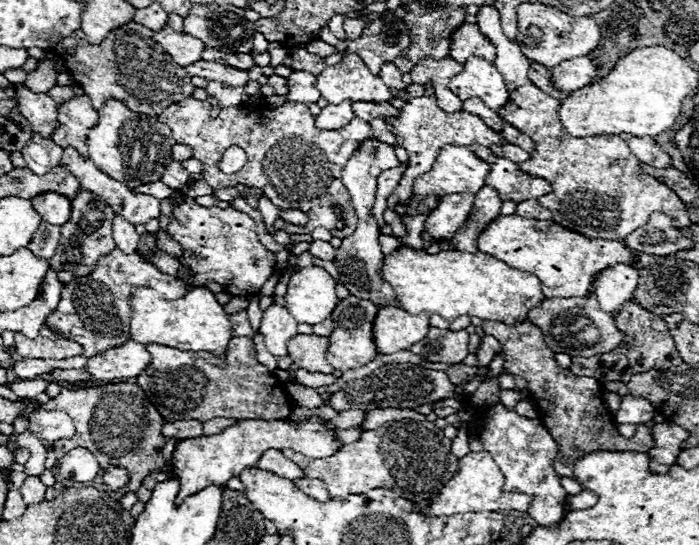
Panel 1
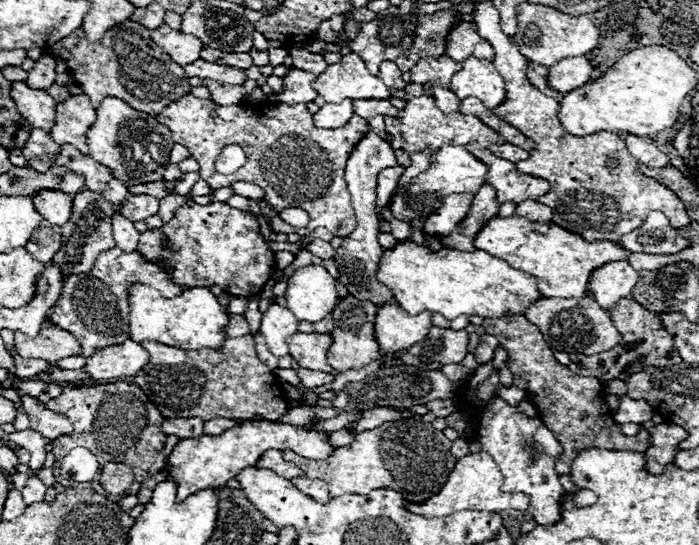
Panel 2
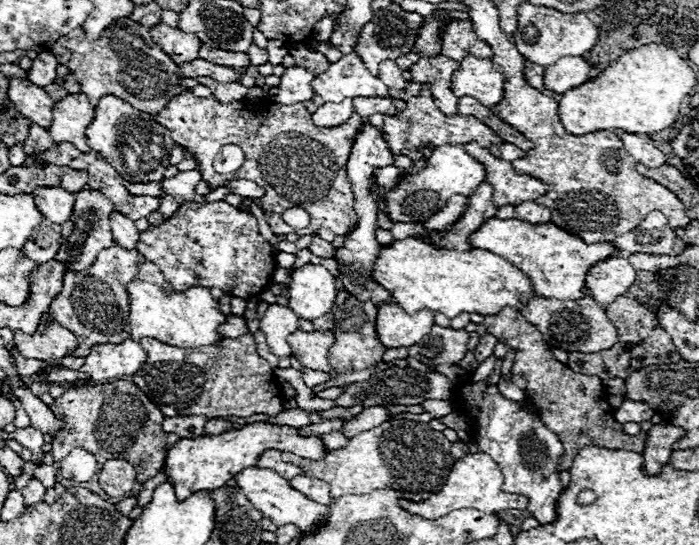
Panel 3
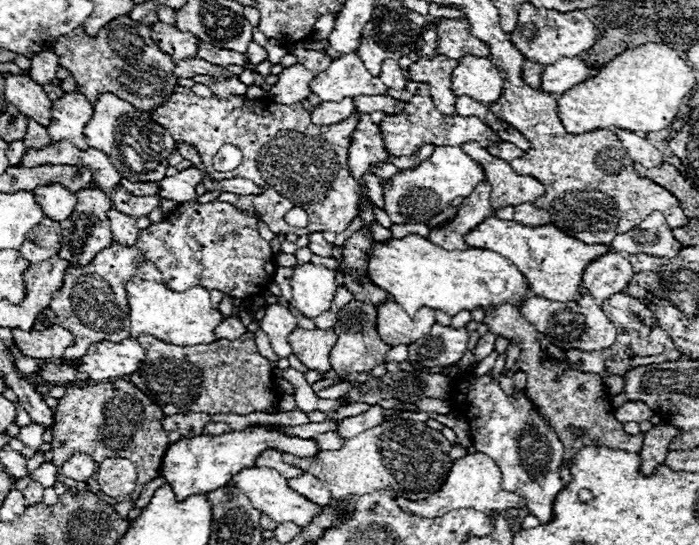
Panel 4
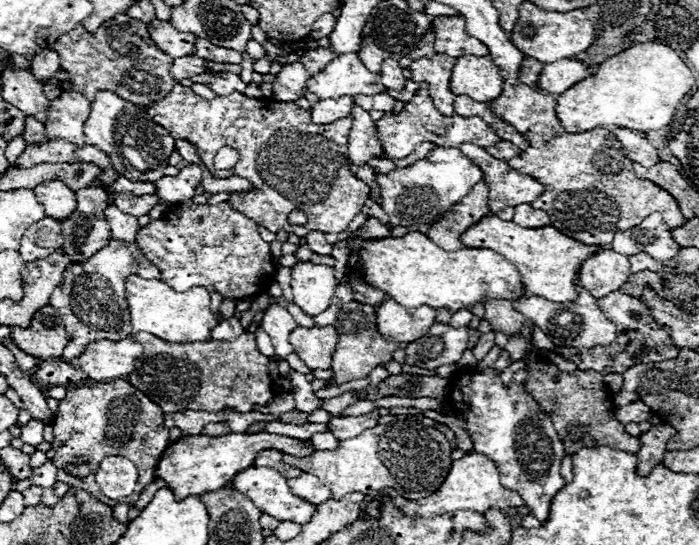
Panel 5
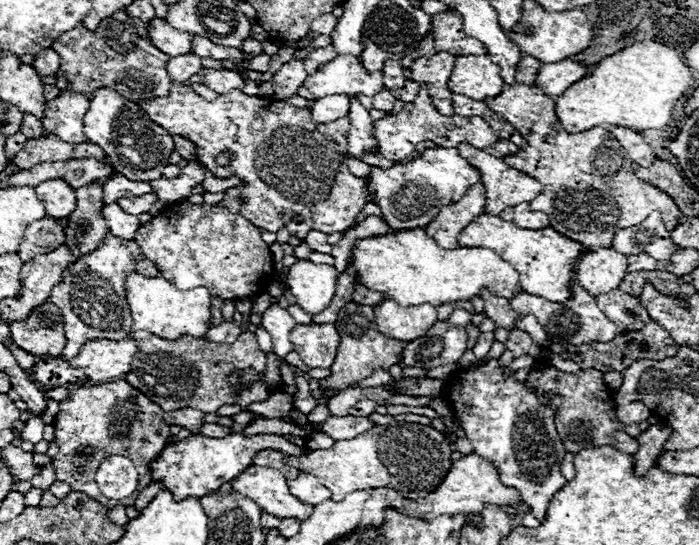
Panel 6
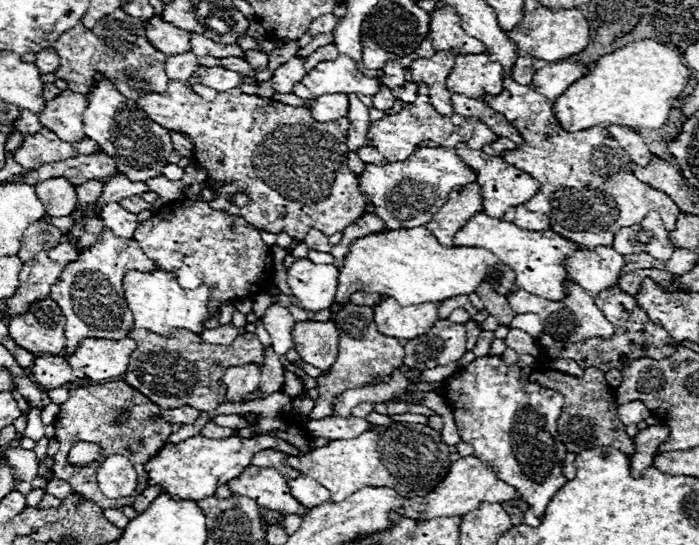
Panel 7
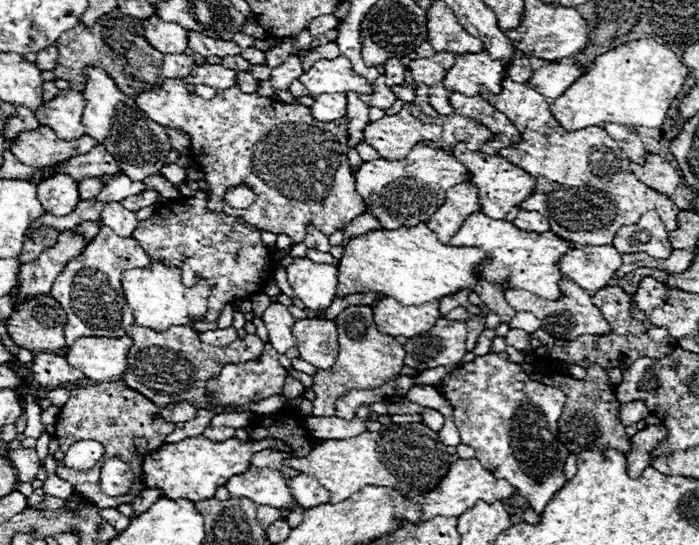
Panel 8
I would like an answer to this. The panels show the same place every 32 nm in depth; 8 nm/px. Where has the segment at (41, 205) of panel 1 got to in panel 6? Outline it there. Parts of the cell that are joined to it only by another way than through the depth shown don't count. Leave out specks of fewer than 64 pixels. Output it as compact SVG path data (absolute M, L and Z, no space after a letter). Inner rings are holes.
M48 180L38 184L36 188L38 200L46 208L46 216L50 218L66 218L74 212L76 206L76 194L64 180Z

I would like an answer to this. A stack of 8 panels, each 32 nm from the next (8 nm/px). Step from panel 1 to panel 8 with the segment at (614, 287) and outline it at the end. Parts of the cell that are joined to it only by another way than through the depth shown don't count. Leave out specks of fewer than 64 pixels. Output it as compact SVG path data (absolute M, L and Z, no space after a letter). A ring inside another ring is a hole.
M580 246L568 252L558 266L586 292L596 294L614 280L614 272L622 266L622 254L614 246Z

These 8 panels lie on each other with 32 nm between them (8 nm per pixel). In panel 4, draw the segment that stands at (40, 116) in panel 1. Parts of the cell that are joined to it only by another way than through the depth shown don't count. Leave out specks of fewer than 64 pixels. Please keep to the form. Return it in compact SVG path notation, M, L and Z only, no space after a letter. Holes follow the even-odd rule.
M6 74L6 100L14 104L26 118L36 120L44 128L50 124L50 110L52 110L52 100L48 94L42 90L40 84L30 82L28 74L22 76L12 76Z

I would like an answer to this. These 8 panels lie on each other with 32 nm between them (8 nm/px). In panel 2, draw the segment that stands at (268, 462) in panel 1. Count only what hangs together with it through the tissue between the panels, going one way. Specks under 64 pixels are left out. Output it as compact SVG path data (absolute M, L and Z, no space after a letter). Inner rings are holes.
M264 452L262 460L258 460L256 466L272 470L272 472L276 472L278 476L282 476L286 480L292 480L296 476L304 476L304 472L298 466L290 466L290 462L286 462L282 458L282 452Z

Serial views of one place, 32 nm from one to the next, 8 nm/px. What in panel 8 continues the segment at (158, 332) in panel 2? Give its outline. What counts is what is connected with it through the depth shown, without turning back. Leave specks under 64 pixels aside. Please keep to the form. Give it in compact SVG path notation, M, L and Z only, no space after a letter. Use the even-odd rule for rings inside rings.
M152 262L150 268L134 268L122 274L122 288L128 306L134 312L134 320L138 326L154 328L156 332L164 332L170 326L192 326L198 318L206 314L206 302L210 296L210 288L204 280L198 280L194 288L184 288L180 282L178 268L166 268L158 262ZM196 318L196 320L194 320Z

